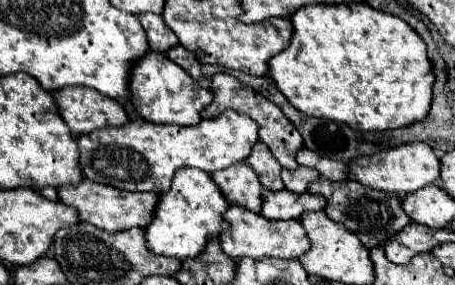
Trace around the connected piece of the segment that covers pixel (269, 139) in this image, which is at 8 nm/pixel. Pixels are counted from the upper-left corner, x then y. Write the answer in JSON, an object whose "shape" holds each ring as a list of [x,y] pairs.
{"shape":[[[217,73],[213,75],[211,79],[211,93],[213,93],[213,101],[209,107],[205,107],[201,111],[201,117],[203,119],[213,119],[217,117],[221,111],[225,109],[233,109],[237,113],[243,113],[247,117],[251,117],[253,121],[257,121],[259,125],[259,139],[269,147],[269,151],[273,153],[273,157],[279,161],[281,167],[285,169],[295,169],[297,167],[297,161],[295,161],[295,155],[297,151],[303,147],[303,137],[299,135],[299,131],[289,123],[289,119],[281,113],[281,109],[271,103],[269,99],[263,99],[259,93],[255,93],[253,89],[245,87],[239,83],[239,79],[227,75],[227,73]]]}

